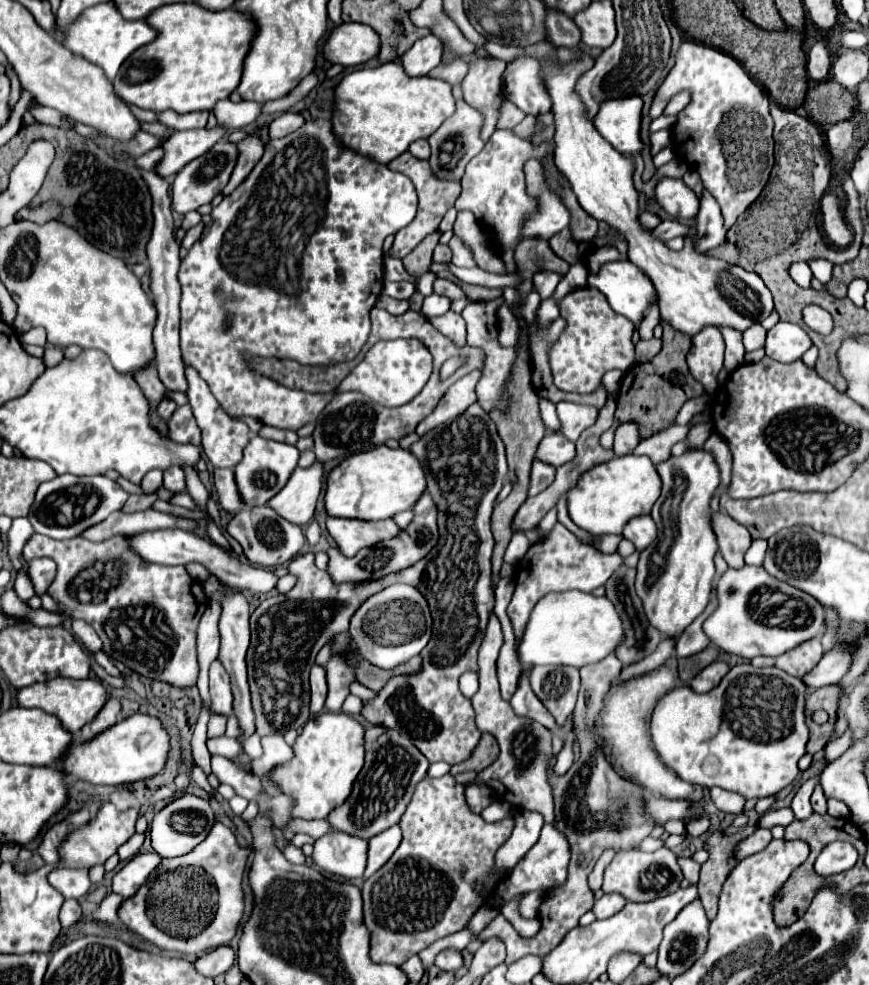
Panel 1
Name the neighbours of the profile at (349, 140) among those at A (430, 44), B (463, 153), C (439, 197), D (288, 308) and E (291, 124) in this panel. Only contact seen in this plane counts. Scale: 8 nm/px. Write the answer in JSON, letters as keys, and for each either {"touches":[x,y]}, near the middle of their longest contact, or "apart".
{"A":{"touches":[410,74]},"B":{"touches":[444,120]},"C":{"touches":[397,156]},"D":{"touches":[353,148]},"E":"apart"}

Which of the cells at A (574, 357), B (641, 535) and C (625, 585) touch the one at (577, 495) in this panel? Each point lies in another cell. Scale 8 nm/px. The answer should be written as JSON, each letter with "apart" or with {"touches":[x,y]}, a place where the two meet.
{"A":"apart","B":{"touches":[633,518]},"C":"apart"}

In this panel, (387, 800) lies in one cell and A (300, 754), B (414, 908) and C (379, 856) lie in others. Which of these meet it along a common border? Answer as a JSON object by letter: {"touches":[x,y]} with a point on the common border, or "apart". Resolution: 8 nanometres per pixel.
{"A":{"touches":[355,777]},"B":{"touches":[411,799]},"C":{"touches":[383,830]}}

